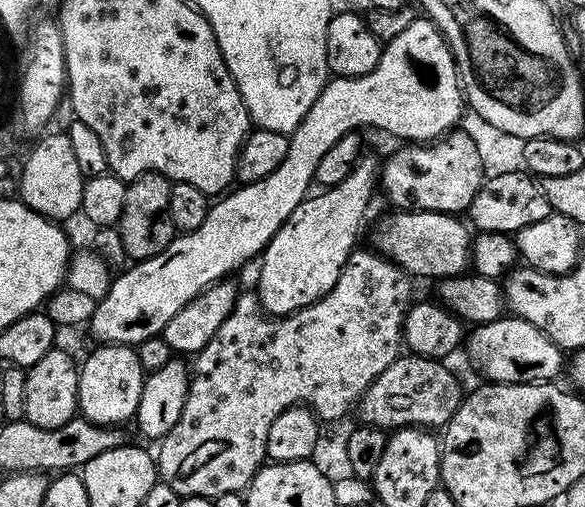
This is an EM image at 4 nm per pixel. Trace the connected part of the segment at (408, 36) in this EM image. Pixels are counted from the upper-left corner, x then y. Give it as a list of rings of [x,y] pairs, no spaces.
[[[417,17],[411,22],[409,29],[404,29],[397,37],[386,40],[377,65],[369,73],[348,79],[328,78],[317,101],[309,105],[309,113],[305,113],[297,129],[291,131],[289,149],[285,149],[285,161],[281,161],[281,165],[277,165],[273,173],[228,190],[222,198],[211,203],[205,221],[201,221],[197,229],[176,234],[172,243],[161,249],[157,257],[132,262],[128,271],[123,271],[120,275],[118,272],[112,278],[110,289],[96,302],[95,312],[89,322],[92,337],[99,339],[95,341],[103,345],[138,345],[147,339],[162,336],[165,321],[169,321],[173,313],[178,313],[182,307],[189,305],[189,301],[193,301],[197,293],[228,278],[232,274],[230,271],[237,270],[254,255],[255,258],[262,256],[269,241],[287,224],[287,218],[291,216],[293,209],[297,209],[297,205],[301,205],[301,201],[312,190],[321,157],[325,157],[325,153],[329,153],[329,149],[333,149],[333,145],[337,145],[341,137],[363,129],[359,127],[376,127],[379,131],[388,131],[389,134],[403,139],[399,141],[422,145],[442,139],[458,124],[455,122],[462,117],[463,111],[465,112],[463,84],[459,82],[459,70],[453,53],[437,25],[426,17]]]

